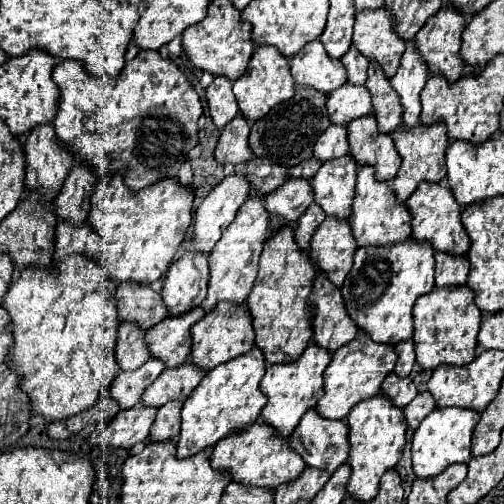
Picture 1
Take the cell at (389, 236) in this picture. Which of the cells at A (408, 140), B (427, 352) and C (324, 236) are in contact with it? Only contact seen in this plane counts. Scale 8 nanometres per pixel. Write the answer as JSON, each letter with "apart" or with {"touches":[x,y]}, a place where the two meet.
{"A":{"touches":[395,194]},"B":"apart","C":{"touches":[352,233]}}

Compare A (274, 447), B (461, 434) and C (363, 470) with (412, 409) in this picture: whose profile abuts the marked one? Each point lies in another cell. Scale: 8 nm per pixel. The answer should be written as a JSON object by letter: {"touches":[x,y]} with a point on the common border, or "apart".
{"A":"apart","B":{"touches":[424,418]},"C":{"touches":[405,418]}}

